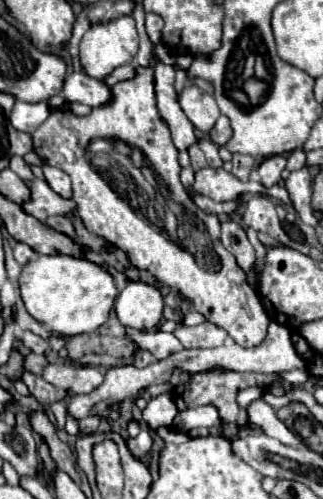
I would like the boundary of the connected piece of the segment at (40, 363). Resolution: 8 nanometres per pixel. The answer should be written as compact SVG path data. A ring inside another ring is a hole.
M29 353L29 355L25 357L25 369L27 369L27 371L31 371L31 373L35 373L35 375L41 375L41 373L43 373L43 369L45 369L47 365L49 365L49 363L47 363L45 355Z

